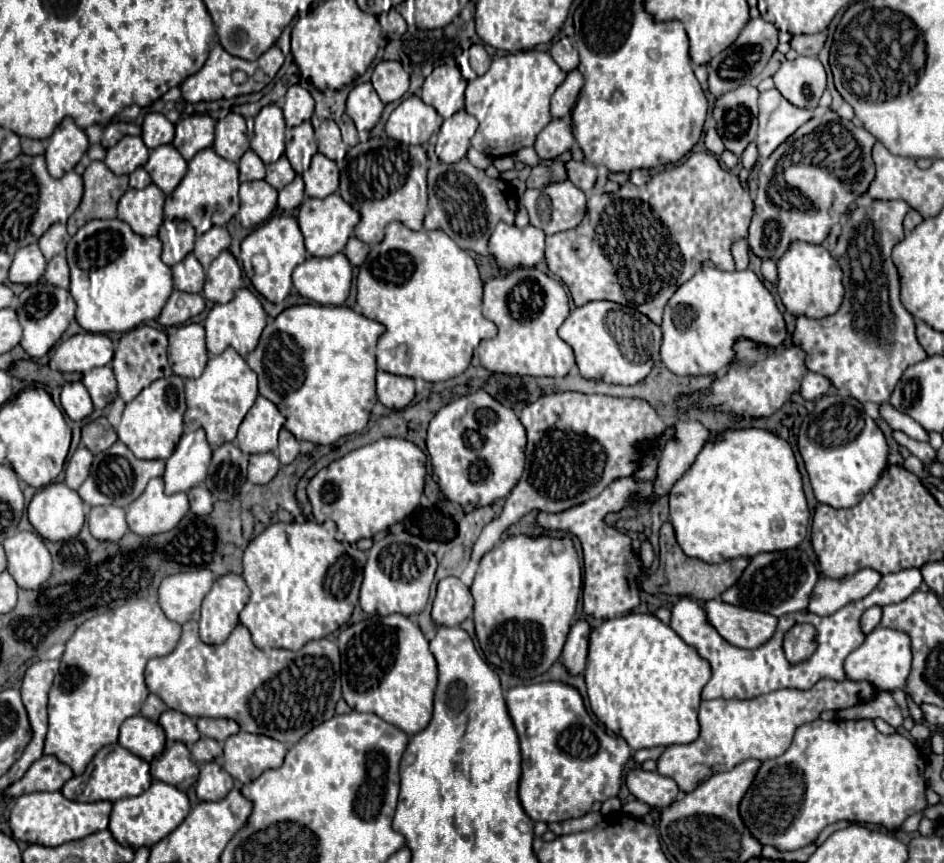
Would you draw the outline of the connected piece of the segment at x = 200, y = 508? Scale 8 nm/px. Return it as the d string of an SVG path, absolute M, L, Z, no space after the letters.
M197 485L197 487L189 489L187 497L189 497L189 503L191 503L191 511L195 515L209 515L211 513L213 501L211 501L209 491L205 491L203 485Z

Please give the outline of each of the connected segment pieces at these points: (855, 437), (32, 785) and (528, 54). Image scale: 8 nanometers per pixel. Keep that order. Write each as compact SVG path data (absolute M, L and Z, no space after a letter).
M831 395L821 397L799 427L799 453L819 503L835 509L857 505L879 481L887 467L887 441L877 423L859 407Z
M45 755L45 757L37 759L19 781L5 787L3 797L7 801L13 801L25 793L59 791L65 785L65 781L69 781L71 777L73 777L73 771L67 765L59 763L55 757Z
M519 51L497 57L489 71L465 89L465 111L479 121L479 129L471 139L471 147L491 159L513 155L523 147L531 147L539 131L551 121L549 99L565 81L565 73L545 51Z

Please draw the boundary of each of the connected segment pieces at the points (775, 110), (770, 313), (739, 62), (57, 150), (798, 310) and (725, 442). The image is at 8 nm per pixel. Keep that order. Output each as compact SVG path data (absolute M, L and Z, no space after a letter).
M777 89L759 95L759 135L755 139L759 155L767 159L789 135L811 119L809 109L793 107Z
M701 267L673 293L665 305L661 329L661 361L669 371L681 377L713 375L733 365L737 361L735 343L739 339L749 339L759 347L773 349L779 347L787 335L783 315L753 271L727 273L717 267Z
M761 17L749 21L745 25L745 29L741 31L741 35L735 39L735 43L709 61L709 67L707 67L709 91L715 97L719 97L725 91L733 91L733 89L749 83L755 75L759 75L763 71L763 67L767 65L767 61L771 59L775 49L777 49L777 27L773 27L773 23L763 21Z
M63 119L47 143L49 143L45 151L47 169L49 169L49 175L55 179L71 171L89 149L85 131L79 129L73 119Z
M791 243L789 251L777 261L777 271L779 271L777 291L785 309L791 315L823 319L839 311L843 301L843 283L841 283L843 273L839 263L821 245Z
M757 427L717 433L673 485L669 521L683 553L705 563L797 547L807 535L809 509L789 443Z

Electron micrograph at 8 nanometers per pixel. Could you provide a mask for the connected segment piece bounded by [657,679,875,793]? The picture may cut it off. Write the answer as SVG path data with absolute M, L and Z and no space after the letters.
M821 679L811 689L779 689L759 695L749 701L713 699L701 701L699 725L701 735L689 745L671 745L657 761L657 773L671 777L681 791L691 793L699 783L713 777L719 771L729 771L745 759L767 761L783 755L799 725L815 721L825 709L845 709L855 703L865 703L875 697L875 687L869 683L833 681Z

